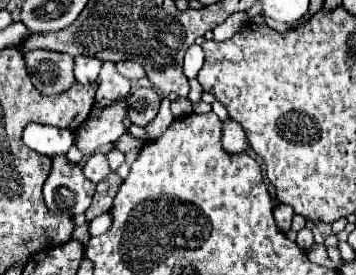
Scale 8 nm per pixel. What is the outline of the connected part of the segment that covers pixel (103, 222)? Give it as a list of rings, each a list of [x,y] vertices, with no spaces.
[[[104,213],[104,215],[90,221],[88,231],[90,231],[90,235],[102,235],[102,233],[106,233],[110,229],[110,225],[112,225],[112,215]]]

